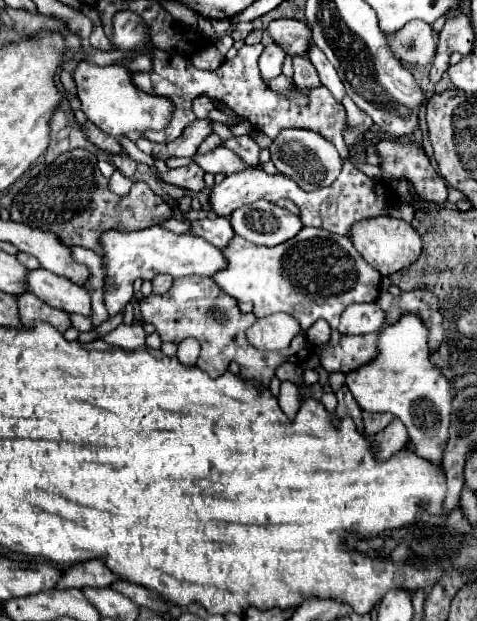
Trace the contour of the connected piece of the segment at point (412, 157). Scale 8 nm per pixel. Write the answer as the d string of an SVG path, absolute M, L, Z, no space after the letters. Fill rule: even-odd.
M383 139L379 141L377 145L377 153L383 155L383 165L381 165L381 171L383 171L383 179L407 179L415 193L425 201L425 203L431 203L431 205L443 205L447 201L447 187L445 187L445 181L437 175L437 171L431 167L429 163L429 157L425 155L423 147L417 143L417 141L411 141L411 143L405 143L401 139Z

